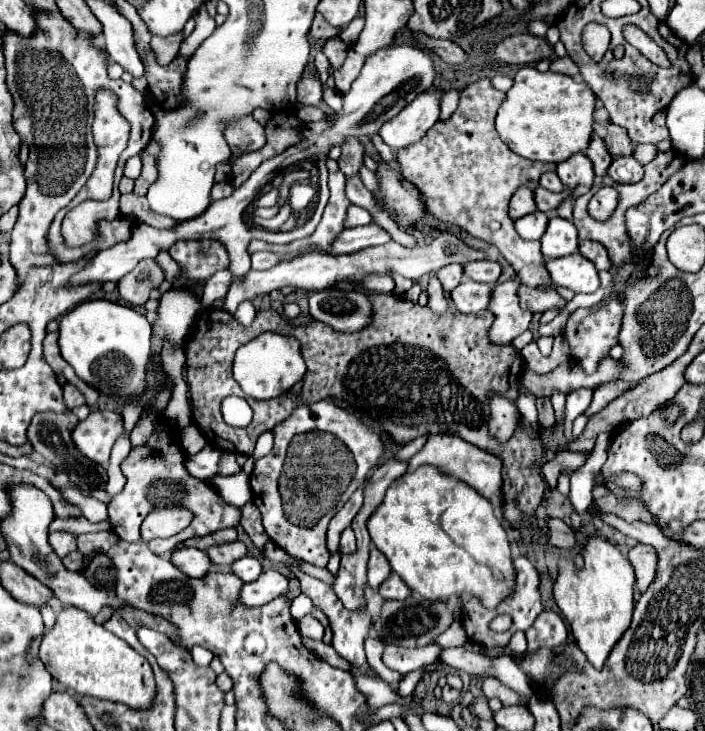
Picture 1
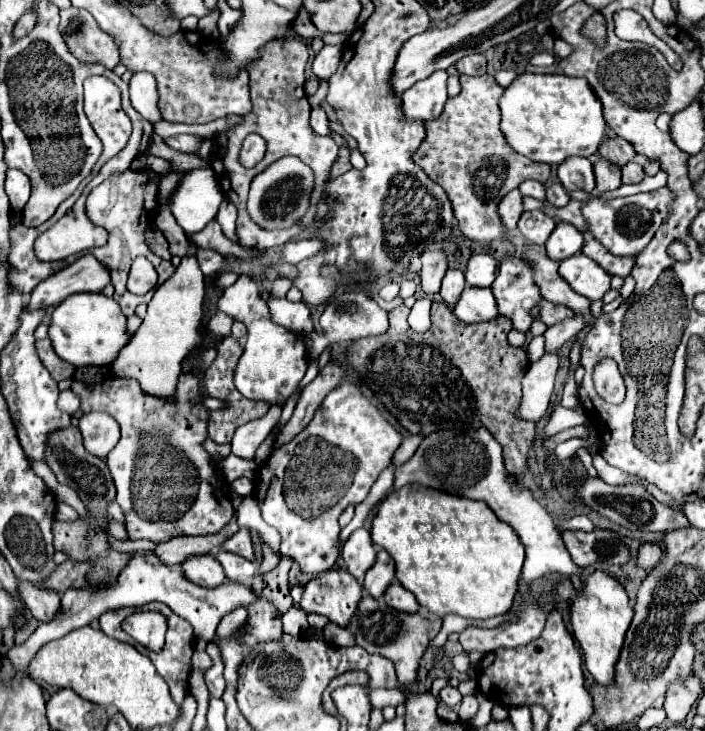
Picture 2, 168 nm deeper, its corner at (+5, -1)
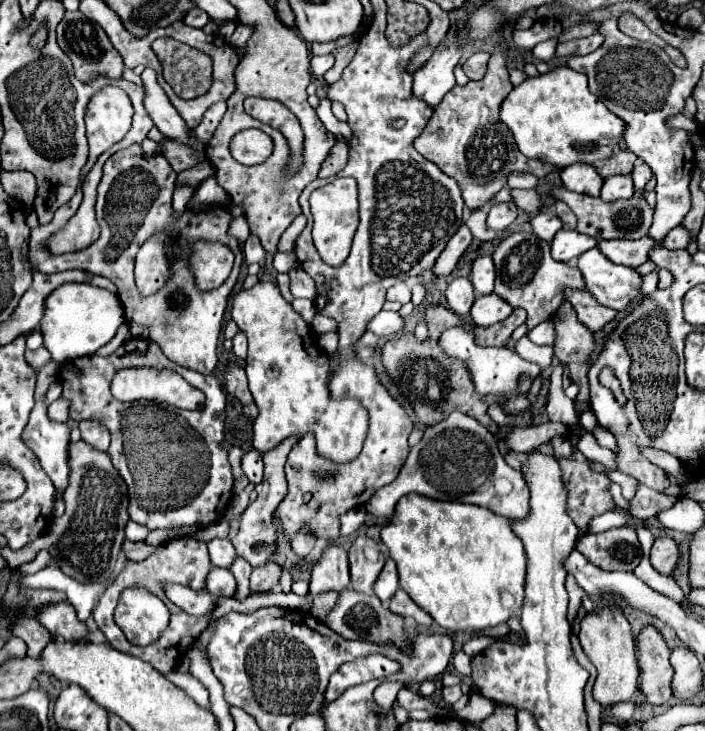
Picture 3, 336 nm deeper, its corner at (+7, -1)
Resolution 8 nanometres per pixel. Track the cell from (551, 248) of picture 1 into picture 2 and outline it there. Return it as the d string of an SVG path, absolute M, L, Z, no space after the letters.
M565 221L557 223L557 227L553 229L551 237L545 243L547 255L555 261L563 261L579 253L581 247L583 247L583 235L571 223L565 223Z

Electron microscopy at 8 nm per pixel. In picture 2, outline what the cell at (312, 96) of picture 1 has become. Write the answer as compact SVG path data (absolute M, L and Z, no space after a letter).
M435 71L429 79L415 83L401 95L403 119L427 123L441 115L447 101L447 73Z

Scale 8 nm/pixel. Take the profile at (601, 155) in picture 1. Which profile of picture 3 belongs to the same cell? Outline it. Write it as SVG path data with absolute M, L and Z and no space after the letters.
M613 175L603 183L601 199L603 201L619 201L619 199L631 199L635 195L635 187L629 175Z

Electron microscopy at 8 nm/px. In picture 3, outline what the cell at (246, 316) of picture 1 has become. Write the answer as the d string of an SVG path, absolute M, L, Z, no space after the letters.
M239 331L233 339L233 353L237 355L237 359L247 359L247 337L243 331Z

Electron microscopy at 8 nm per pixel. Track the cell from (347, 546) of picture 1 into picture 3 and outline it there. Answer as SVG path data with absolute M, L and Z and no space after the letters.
M365 535L357 537L349 549L351 563L351 585L359 593L373 593L373 585L385 565L385 555L379 551L377 543Z

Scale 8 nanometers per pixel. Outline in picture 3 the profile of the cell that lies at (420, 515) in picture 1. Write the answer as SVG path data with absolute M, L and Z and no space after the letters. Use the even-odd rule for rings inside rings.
M407 495L405 499L401 499L397 503L397 515L393 515L393 519L383 527L381 531L381 539L389 549L389 557L397 563L397 571L399 571L399 587L411 595L411 599L421 605L443 629L447 631L467 631L467 633L477 633L483 631L487 627L495 627L501 625L505 621L509 621L513 615L519 613L523 599L525 599L525 573L527 573L527 557L523 551L523 543L521 539L517 539L517 535L513 535L513 529L509 527L509 519L495 515L489 509L477 507L477 505L467 505L467 503L459 503L459 501L435 501L423 495ZM503 592L511 593L515 597L513 608L505 608L501 603Z

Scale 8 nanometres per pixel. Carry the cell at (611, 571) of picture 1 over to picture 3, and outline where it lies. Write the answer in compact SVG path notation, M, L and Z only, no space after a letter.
M613 605L595 609L595 613L587 615L581 621L579 641L585 655L597 669L597 679L593 685L595 701L601 703L603 707L613 707L617 703L631 701L633 693L637 693L639 689L639 665L637 665L637 651L631 635L631 625L625 619L625 615Z

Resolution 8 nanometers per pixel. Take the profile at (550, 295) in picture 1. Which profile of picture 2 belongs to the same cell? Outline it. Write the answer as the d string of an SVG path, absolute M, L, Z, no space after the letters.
M543 299L539 303L539 307L531 309L531 315L535 319L541 319L545 325L555 325L555 323L571 317L573 311L569 307L565 307L565 305L555 305L555 303L549 303L549 301Z

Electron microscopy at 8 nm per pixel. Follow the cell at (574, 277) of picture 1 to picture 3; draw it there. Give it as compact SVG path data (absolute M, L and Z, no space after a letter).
M597 247L583 253L577 261L577 267L583 273L587 291L591 291L593 297L605 307L623 311L641 295L643 277L627 265L609 261Z

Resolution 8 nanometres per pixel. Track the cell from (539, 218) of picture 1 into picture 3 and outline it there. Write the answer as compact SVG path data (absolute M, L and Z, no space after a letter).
M547 209L547 211L539 213L537 217L533 217L531 225L533 225L533 231L535 231L541 239L545 239L545 241L553 241L555 233L563 227L561 219L555 215L553 209Z

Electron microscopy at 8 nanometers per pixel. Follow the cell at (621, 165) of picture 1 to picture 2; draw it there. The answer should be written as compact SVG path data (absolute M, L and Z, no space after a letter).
M629 161L621 167L621 181L623 183L639 183L645 177L643 167L637 161Z

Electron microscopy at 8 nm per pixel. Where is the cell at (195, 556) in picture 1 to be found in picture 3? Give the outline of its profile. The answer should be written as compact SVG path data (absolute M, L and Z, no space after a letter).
M213 567L207 579L207 589L217 597L233 597L237 591L237 581L229 569Z

